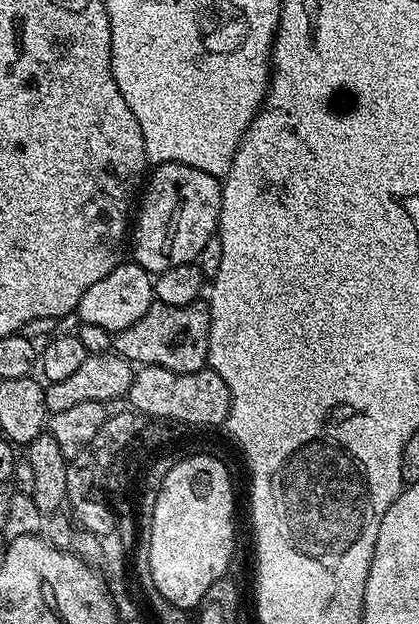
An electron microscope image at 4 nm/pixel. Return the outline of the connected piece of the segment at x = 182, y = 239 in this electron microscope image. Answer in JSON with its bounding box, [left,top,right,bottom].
[132,161,222,275]

